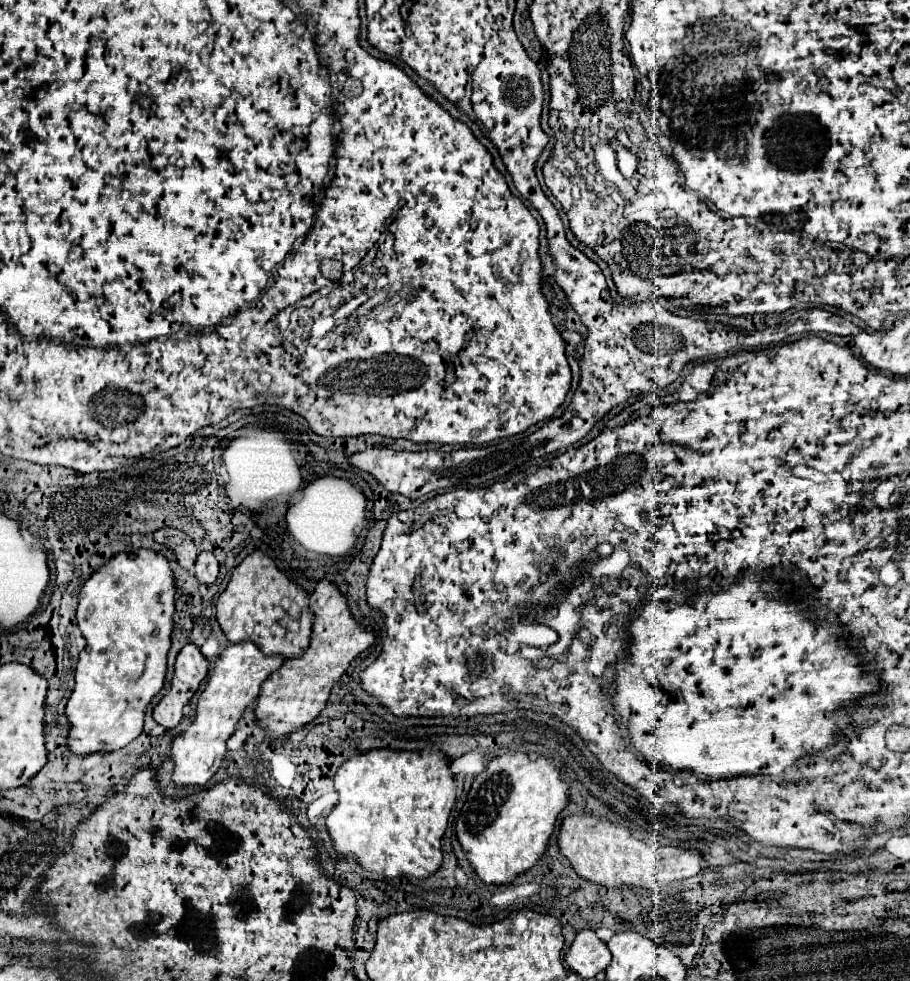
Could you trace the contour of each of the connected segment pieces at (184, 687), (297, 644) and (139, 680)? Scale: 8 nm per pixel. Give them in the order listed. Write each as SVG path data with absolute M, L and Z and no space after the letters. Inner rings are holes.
M192 643L184 645L176 657L170 691L154 707L154 721L166 729L174 729L182 719L182 707L198 691L200 681L206 677L206 673L208 661L200 653L200 649Z
M254 551L234 569L226 591L218 597L216 619L230 643L254 641L264 655L294 659L310 643L312 613L308 609L308 595L278 571L274 561L262 551Z
M138 549L120 553L102 565L84 583L78 595L78 627L86 639L86 649L80 653L76 667L76 685L66 705L70 725L68 749L74 755L112 753L126 747L142 733L144 709L150 699L162 689L166 673L166 655L170 649L170 633L174 627L174 577L164 555Z

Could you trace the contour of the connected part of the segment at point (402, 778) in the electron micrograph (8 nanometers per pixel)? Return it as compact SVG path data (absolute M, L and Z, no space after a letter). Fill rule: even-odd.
M368 751L348 759L334 777L334 787L340 795L336 807L326 817L328 835L338 855L354 859L366 871L394 879L400 875L412 875L418 879L430 877L442 865L440 841L446 831L446 823L456 801L456 781L450 775L450 763L440 751Z

